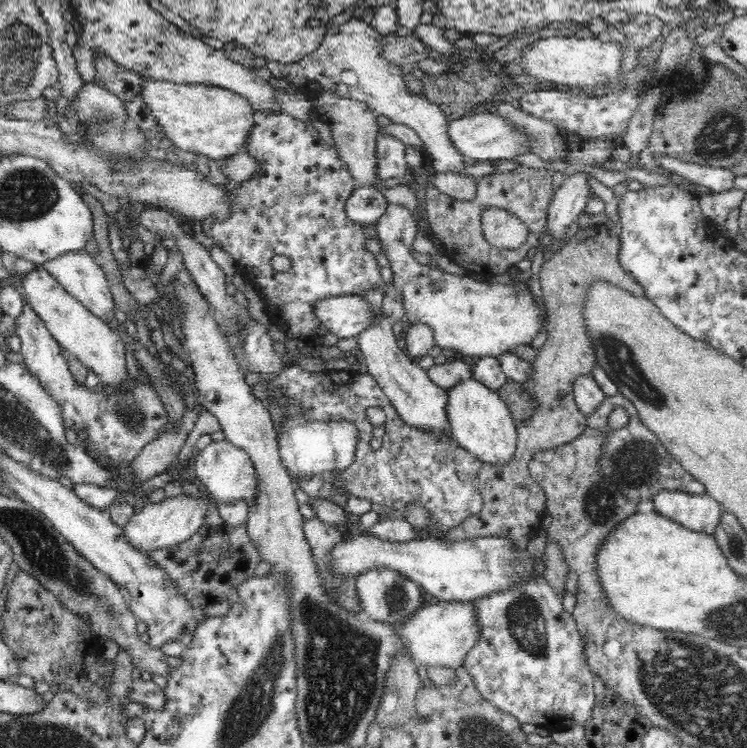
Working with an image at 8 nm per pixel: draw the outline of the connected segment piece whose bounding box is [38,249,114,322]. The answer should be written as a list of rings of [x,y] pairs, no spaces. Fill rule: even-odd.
[[[86,250],[62,253],[58,258],[48,260],[48,262],[44,262],[38,268],[48,271],[66,289],[66,292],[69,292],[76,300],[79,300],[98,318],[105,320],[105,322],[110,322],[114,318],[114,298],[106,276],[102,271],[102,267],[94,260],[93,255],[87,253]]]

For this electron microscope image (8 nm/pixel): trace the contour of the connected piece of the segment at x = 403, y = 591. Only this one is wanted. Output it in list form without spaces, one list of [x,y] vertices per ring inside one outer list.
[[[374,567],[359,574],[356,579],[358,597],[365,611],[374,621],[387,623],[390,626],[398,626],[401,622],[409,620],[410,614],[420,609],[423,603],[422,593],[418,589],[418,583],[388,567]]]

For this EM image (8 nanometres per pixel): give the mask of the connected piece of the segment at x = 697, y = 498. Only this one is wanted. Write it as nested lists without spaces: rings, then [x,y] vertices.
[[[662,490],[653,498],[653,510],[693,531],[715,534],[722,512],[710,495]]]

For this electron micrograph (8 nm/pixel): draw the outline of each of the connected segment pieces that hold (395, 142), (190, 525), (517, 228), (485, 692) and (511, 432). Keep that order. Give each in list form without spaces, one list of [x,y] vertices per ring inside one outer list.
[[[378,135],[376,142],[377,178],[388,180],[397,178],[404,180],[411,175],[406,163],[404,142],[390,135]]]
[[[192,489],[188,496],[167,498],[159,503],[146,503],[142,510],[126,523],[124,535],[130,545],[144,553],[177,545],[192,538],[193,534],[202,529],[208,506],[211,506],[208,499],[196,494]]]
[[[498,208],[482,212],[481,227],[485,239],[499,249],[517,249],[528,236],[526,225],[515,214]]]
[[[530,576],[528,582],[516,584],[514,588],[500,590],[500,592],[482,596],[482,598],[474,598],[472,605],[476,607],[476,615],[478,615],[479,626],[481,627],[480,638],[478,638],[478,642],[474,644],[474,648],[466,654],[466,660],[464,660],[462,664],[464,664],[464,667],[468,669],[468,673],[474,678],[474,683],[476,683],[480,695],[490,701],[492,705],[504,711],[504,713],[514,715],[516,719],[524,724],[540,725],[550,731],[569,729],[574,725],[586,726],[587,722],[591,719],[592,709],[595,707],[594,683],[592,682],[594,674],[591,672],[591,668],[584,657],[581,634],[577,630],[576,622],[572,615],[564,611],[562,599],[557,595],[555,589],[547,583],[547,580],[543,576],[538,576],[538,578]]]
[[[473,378],[460,382],[447,392],[447,414],[456,442],[482,464],[508,464],[516,452],[517,424],[500,395]]]

